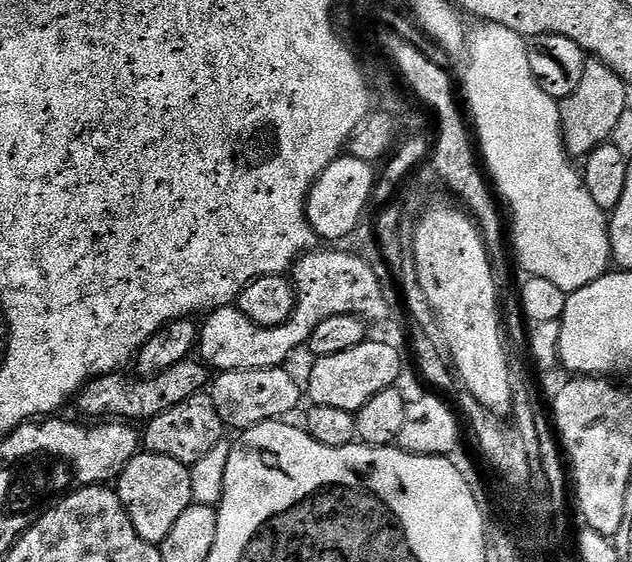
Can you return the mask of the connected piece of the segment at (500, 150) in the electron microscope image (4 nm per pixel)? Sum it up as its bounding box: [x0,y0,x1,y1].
[465,22,610,295]

